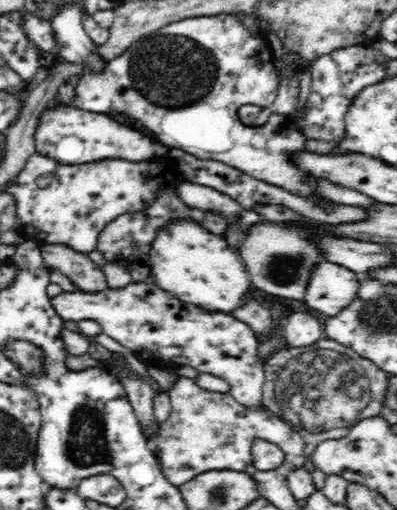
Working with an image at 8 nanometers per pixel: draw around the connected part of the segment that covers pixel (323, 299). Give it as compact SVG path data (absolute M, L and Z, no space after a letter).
M323 261L316 265L307 283L306 305L334 317L352 303L359 293L361 276L342 265Z

